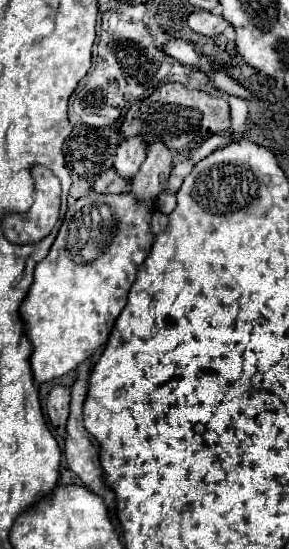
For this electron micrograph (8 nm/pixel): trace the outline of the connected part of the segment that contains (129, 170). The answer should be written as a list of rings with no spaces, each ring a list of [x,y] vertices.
[[[127,139],[117,147],[115,153],[115,171],[125,177],[125,179],[133,179],[133,175],[139,171],[141,163],[145,161],[145,143],[143,139]]]

